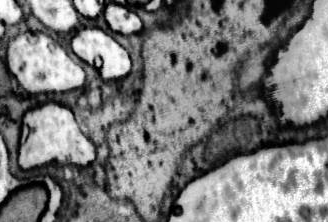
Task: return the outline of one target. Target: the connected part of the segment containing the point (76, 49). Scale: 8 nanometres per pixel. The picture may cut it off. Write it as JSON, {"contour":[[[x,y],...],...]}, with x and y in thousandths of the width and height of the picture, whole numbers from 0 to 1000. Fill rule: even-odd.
{"contour":[[[247,126],[216,171],[216,225],[235,261],[284,288],[290,252],[314,270],[302,333],[320,360],[369,360],[399,315],[393,234],[308,126]]]}

